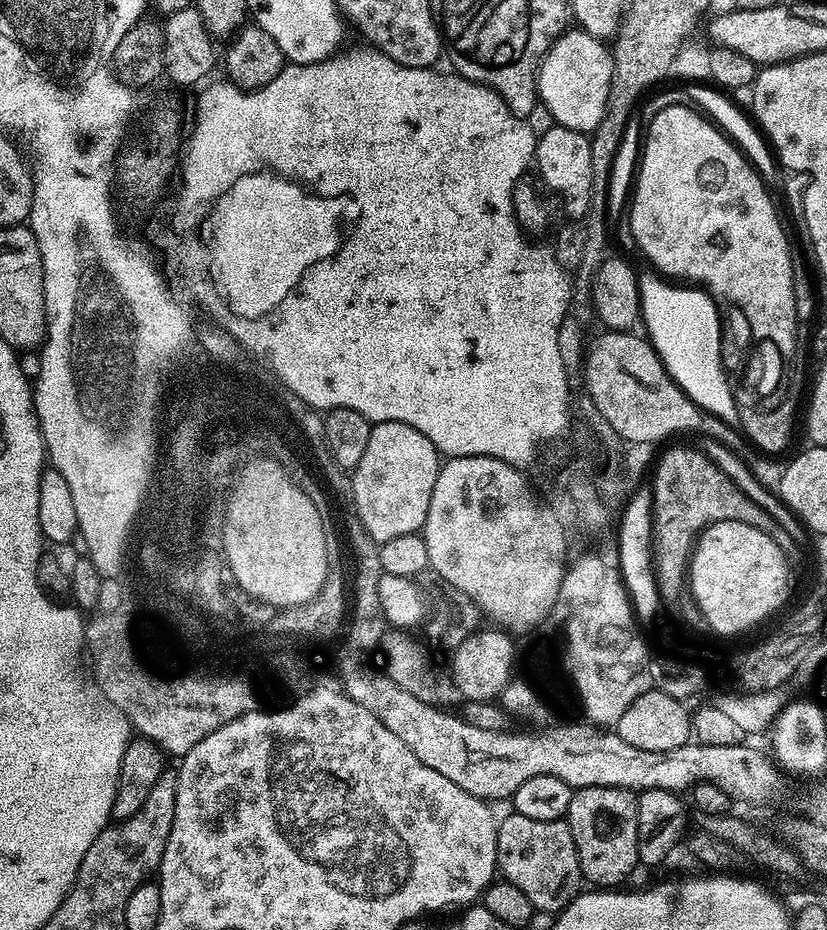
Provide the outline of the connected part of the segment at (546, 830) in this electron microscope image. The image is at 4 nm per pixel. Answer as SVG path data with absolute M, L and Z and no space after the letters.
M515 811L503 817L496 825L496 867L503 879L530 898L538 912L559 913L582 888L580 859L567 819L538 822Z

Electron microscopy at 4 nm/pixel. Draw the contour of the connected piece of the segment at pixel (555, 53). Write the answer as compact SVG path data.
M565 30L552 43L542 58L536 74L536 90L539 103L553 117L555 123L570 130L593 133L602 122L608 105L614 66L609 45L603 39L592 37L581 30Z

